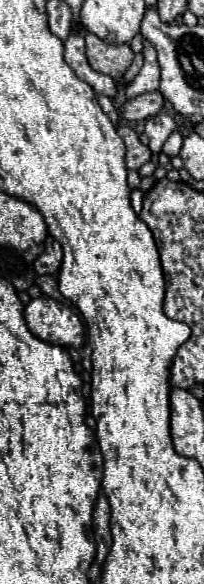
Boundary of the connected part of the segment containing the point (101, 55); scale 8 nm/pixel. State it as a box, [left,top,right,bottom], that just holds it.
[85,33,133,81]

